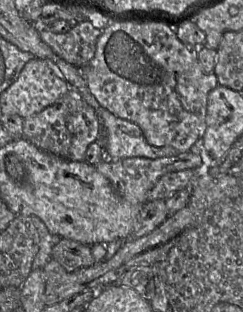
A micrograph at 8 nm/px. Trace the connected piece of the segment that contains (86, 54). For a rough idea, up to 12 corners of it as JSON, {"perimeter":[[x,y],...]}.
{"perimeter":[[89,20],[40,39],[77,68],[95,55],[101,30]]}

